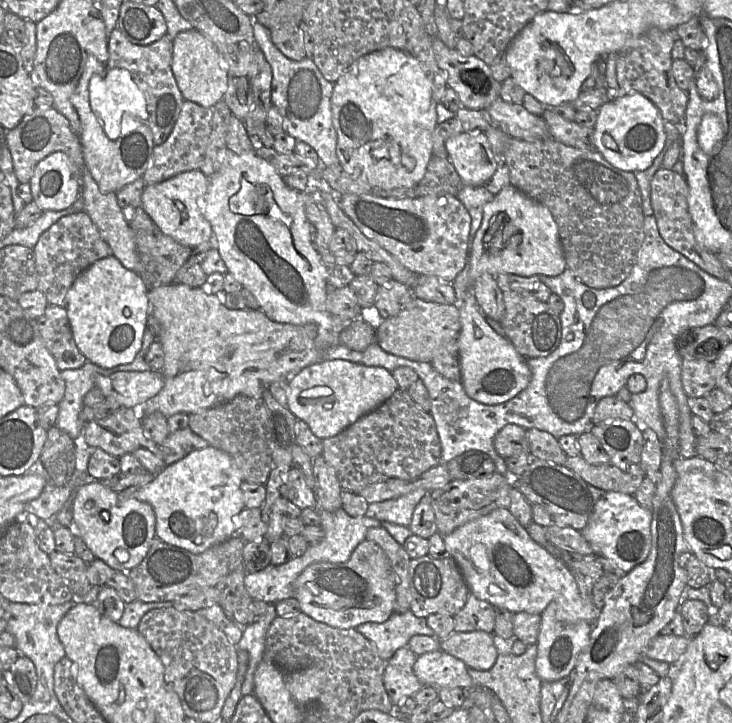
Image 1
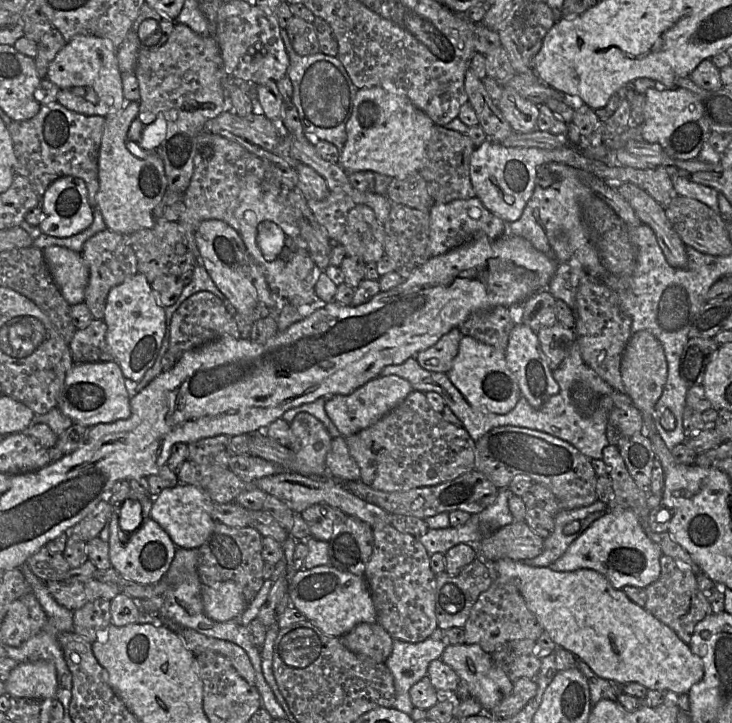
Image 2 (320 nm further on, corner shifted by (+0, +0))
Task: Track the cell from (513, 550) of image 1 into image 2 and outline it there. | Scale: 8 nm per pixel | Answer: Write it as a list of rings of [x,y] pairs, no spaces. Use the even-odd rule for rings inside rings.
[[[508,558],[486,564],[493,566],[494,580],[498,577],[498,581],[511,581],[518,588],[528,609],[555,644],[583,659],[599,677],[622,684],[636,682],[648,690],[677,695],[687,694],[694,684],[702,680],[702,658],[694,654],[673,629],[631,601],[622,589],[615,589],[601,573],[592,569],[558,572],[550,567],[533,567]]]

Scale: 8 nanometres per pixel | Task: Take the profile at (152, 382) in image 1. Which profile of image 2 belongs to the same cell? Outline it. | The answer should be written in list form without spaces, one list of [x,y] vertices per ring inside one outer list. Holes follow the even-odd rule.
[[[116,361],[75,363],[65,376],[57,407],[74,423],[90,428],[129,418],[130,399],[125,377]]]

